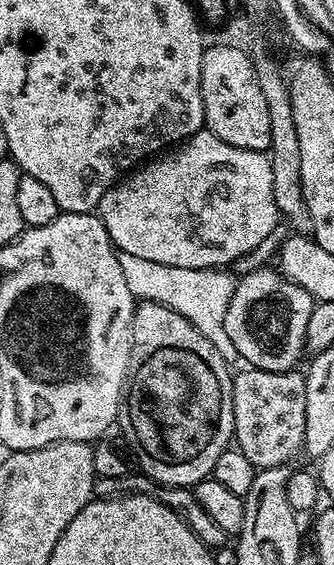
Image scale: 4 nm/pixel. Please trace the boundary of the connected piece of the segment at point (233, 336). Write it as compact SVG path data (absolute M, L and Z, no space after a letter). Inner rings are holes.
M279 268L252 269L236 283L225 313L224 327L241 362L253 369L287 373L297 368L296 360L305 352L306 325L310 323L314 298L302 287L286 279Z

